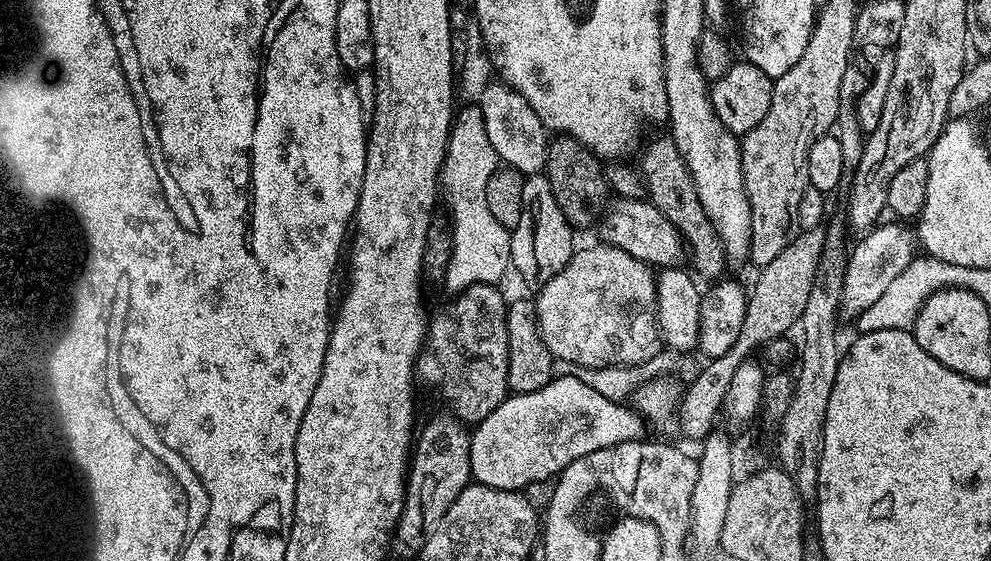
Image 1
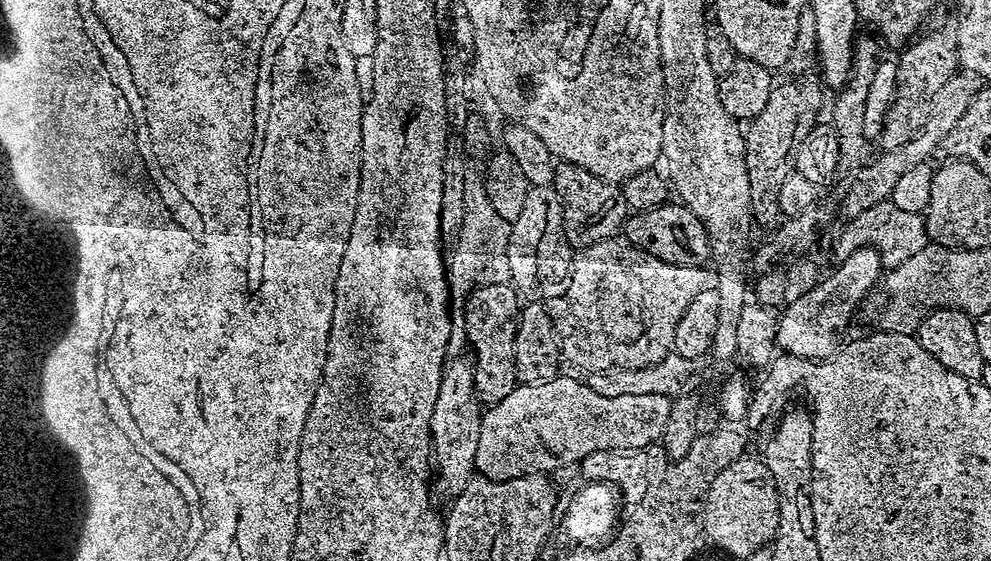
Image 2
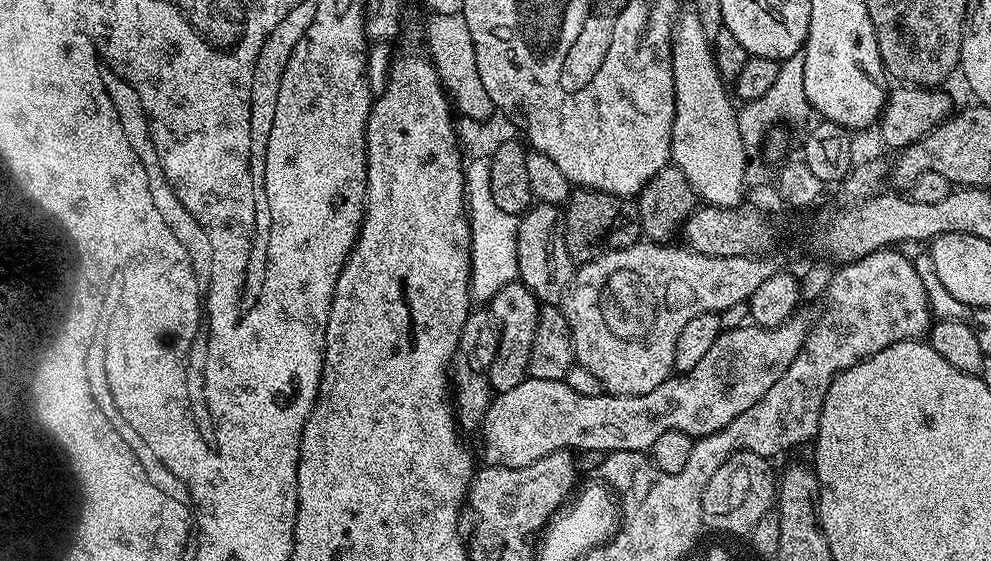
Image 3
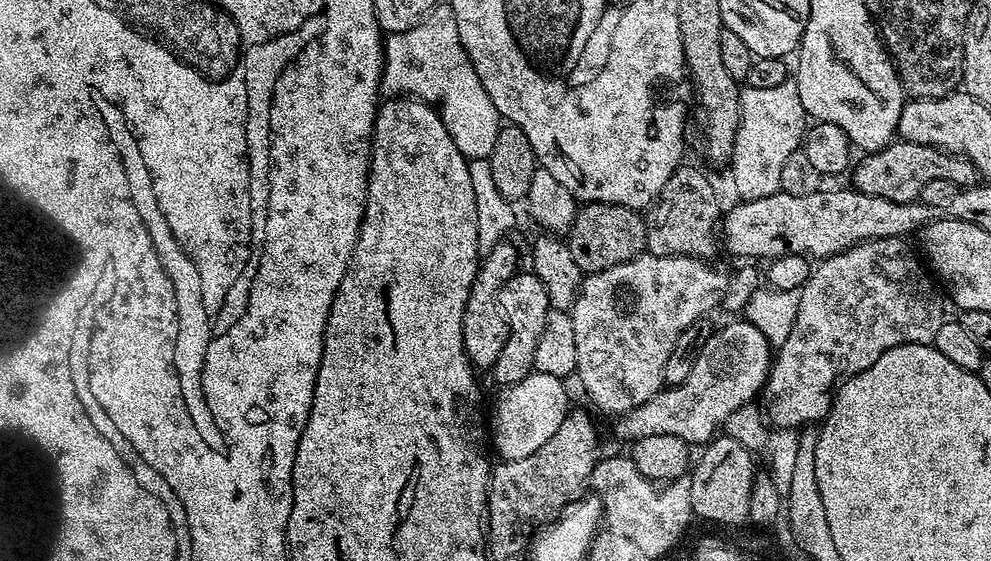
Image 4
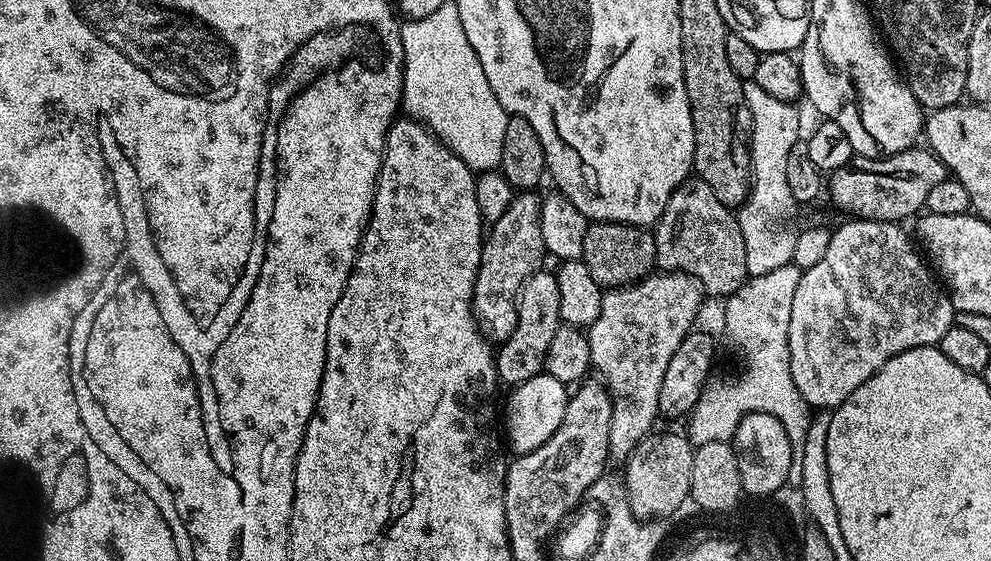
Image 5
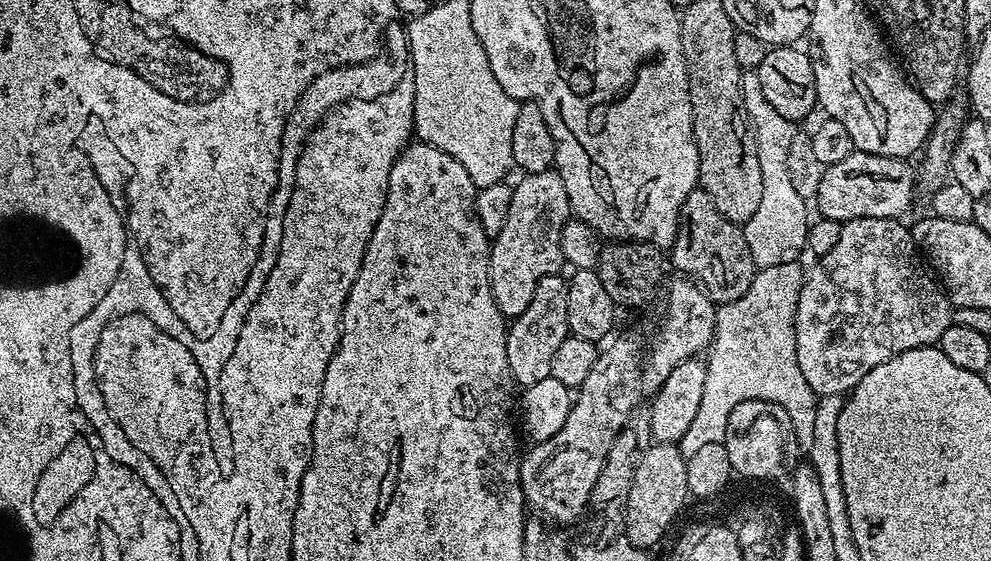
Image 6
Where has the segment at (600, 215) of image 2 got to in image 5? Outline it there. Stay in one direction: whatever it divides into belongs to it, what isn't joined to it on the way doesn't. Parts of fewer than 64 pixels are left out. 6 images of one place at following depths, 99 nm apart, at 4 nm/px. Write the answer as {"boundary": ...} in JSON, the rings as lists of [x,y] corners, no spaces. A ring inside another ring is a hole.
{"boundary":[[[592,222],[582,242],[582,259],[601,289],[624,288],[653,275],[656,268],[656,237],[648,228],[618,222]]]}

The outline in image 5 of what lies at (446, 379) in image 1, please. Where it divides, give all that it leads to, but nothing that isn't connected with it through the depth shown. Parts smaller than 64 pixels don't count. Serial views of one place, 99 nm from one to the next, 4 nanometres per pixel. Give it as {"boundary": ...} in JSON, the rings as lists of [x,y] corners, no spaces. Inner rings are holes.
{"boundary":[[[541,270],[535,272],[522,286],[516,301],[518,322],[514,326],[514,334],[499,345],[495,353],[496,374],[501,385],[515,386],[544,372],[546,350],[550,350],[550,342],[554,334],[562,326],[560,319],[560,295],[555,271]]]}

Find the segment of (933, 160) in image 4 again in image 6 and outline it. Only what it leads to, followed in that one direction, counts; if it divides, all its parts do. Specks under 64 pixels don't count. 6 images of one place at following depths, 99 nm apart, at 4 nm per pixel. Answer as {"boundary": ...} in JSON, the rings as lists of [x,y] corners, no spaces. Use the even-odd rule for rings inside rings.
{"boundary":[[[854,151],[850,158],[827,165],[819,183],[814,204],[820,207],[819,215],[826,220],[847,222],[858,218],[903,217],[903,212],[917,195],[917,173],[907,159],[895,156],[875,156],[869,152]]]}

